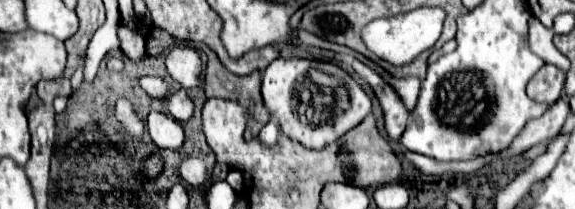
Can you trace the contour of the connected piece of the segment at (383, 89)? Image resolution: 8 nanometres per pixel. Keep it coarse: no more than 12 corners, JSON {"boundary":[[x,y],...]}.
{"boundary":[[352,63],[378,95],[386,131],[400,139],[410,111],[400,95],[374,69]]}

